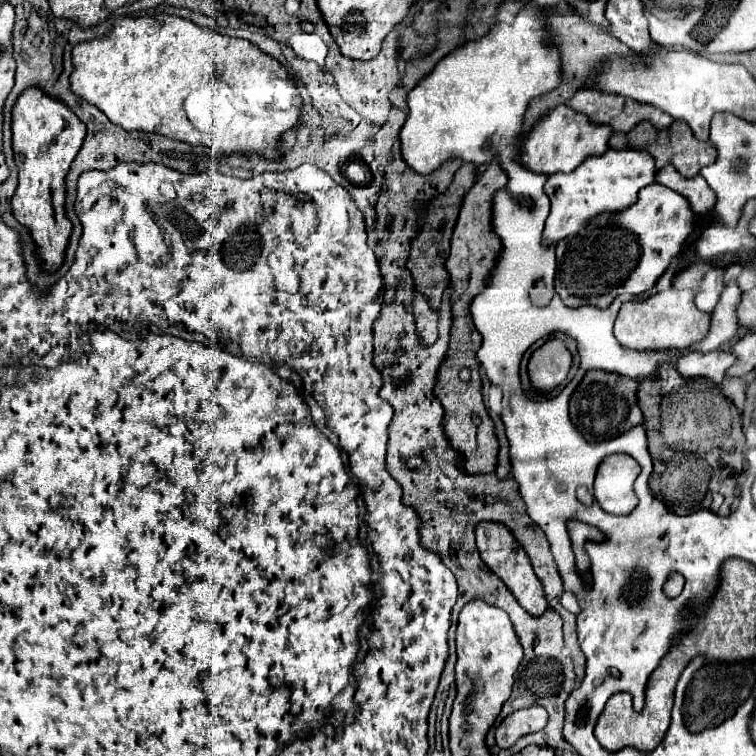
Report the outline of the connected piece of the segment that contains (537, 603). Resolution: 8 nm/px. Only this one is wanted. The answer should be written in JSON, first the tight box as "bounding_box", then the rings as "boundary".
{"bounding_box":[475,521,549,617],"boundary":[[[483,521],[477,525],[475,529],[475,535],[477,535],[477,547],[479,547],[479,553],[481,553],[481,559],[487,563],[487,567],[501,579],[507,583],[507,587],[511,589],[511,593],[517,597],[517,601],[521,603],[521,607],[533,615],[533,617],[539,617],[543,615],[543,611],[549,607],[547,605],[547,599],[543,595],[543,587],[541,587],[541,581],[537,579],[531,563],[529,563],[529,557],[525,553],[525,549],[517,543],[517,539],[513,537],[513,533],[501,525],[501,523],[489,523],[489,521]]]}

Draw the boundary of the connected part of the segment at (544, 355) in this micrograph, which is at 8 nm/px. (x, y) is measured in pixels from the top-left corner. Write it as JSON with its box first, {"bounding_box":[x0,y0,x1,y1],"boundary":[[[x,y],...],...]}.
{"bounding_box":[529,339,573,391],"boundary":[[[551,339],[529,359],[529,377],[535,389],[551,391],[557,387],[573,365],[573,355],[561,339]]]}

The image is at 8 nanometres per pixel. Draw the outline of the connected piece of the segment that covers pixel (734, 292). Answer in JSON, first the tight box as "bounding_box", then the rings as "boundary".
{"bounding_box":[689,283,741,351],"boundary":[[[731,283],[723,289],[721,299],[717,303],[717,307],[711,313],[711,327],[709,327],[709,335],[705,339],[701,339],[701,343],[693,343],[693,347],[689,347],[691,351],[717,351],[723,343],[729,343],[731,339],[735,339],[739,323],[737,323],[737,299],[741,299],[741,289],[737,287],[737,283]]]}

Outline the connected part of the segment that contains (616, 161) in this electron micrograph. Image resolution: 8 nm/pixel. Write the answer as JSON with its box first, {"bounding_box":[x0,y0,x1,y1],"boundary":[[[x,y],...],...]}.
{"bounding_box":[545,149,655,241],"boundary":[[[607,149],[599,157],[589,157],[567,175],[549,175],[545,193],[551,199],[551,213],[545,223],[545,241],[561,241],[575,235],[589,219],[603,211],[621,211],[637,201],[637,193],[655,181],[655,161],[647,151]]]}

